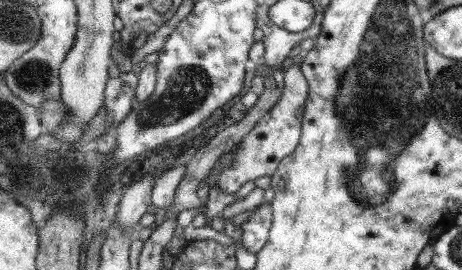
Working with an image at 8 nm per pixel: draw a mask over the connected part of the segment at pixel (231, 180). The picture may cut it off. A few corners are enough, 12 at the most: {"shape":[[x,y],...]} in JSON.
{"shape":[[284,69],[281,98],[218,176],[225,194],[271,177],[297,148],[309,86]]}

